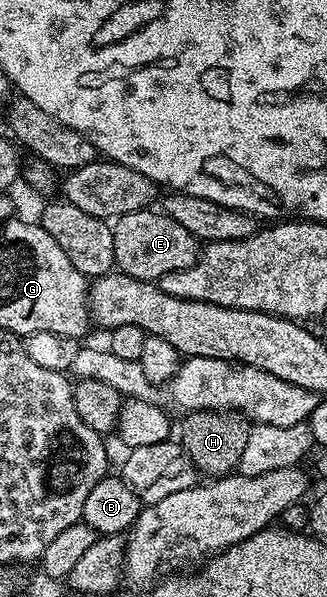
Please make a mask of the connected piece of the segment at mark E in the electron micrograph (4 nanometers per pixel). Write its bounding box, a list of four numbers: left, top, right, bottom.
[112,210,199,282]

